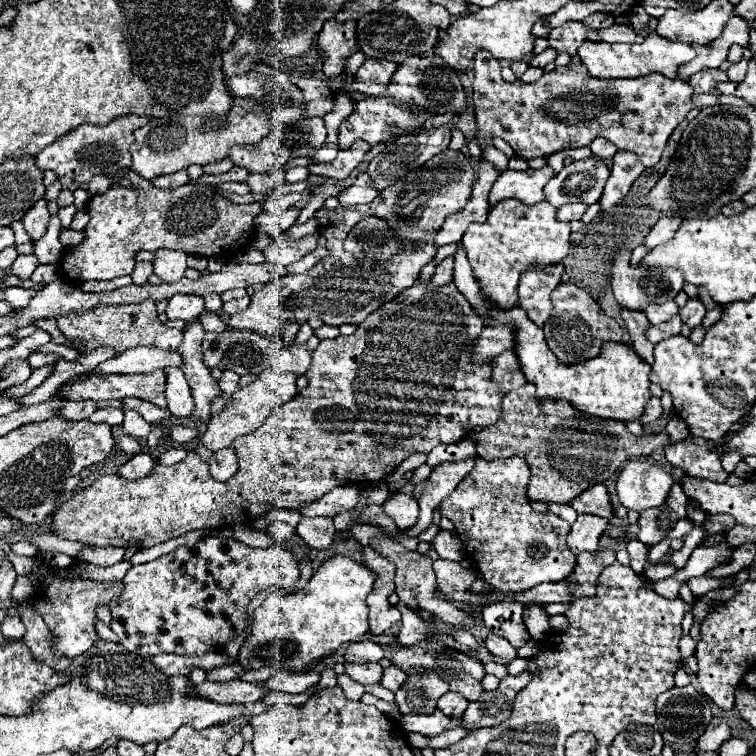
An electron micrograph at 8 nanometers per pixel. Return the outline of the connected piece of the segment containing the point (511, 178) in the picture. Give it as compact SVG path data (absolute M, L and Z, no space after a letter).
M545 166L539 170L505 170L495 180L491 192L489 192L489 206L493 208L497 202L505 198L515 198L523 204L537 204L543 200L543 186L553 178L553 168Z

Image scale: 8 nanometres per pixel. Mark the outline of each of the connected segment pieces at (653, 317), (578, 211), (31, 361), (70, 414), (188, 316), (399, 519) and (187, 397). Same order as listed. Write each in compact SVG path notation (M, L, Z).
M673 300L669 304L653 304L653 308L647 308L645 314L651 324L663 324L679 314L679 306Z
M565 204L563 208L557 210L557 220L559 222L573 222L573 220L581 220L583 212L587 206L583 204Z
M31 354L29 358L27 358L27 364L35 370L35 368L41 368L41 366L45 366L45 364L51 364L51 362L57 362L61 356L59 354Z
M67 400L67 402L63 402L63 406L61 406L61 412L59 412L59 416L63 416L63 418L71 418L71 420L81 420L81 418L89 418L91 416L91 412L97 408L97 404L91 400Z
M175 294L167 306L167 318L169 320L179 318L179 320L189 322L189 320L199 318L203 312L205 312L203 298L193 296L193 294Z
M397 492L397 494L389 496L387 502L383 504L383 510L387 516L391 516L395 520L397 528L401 528L401 530L415 526L417 518L419 518L417 500L405 492Z
M167 368L167 408L169 412L183 420L189 418L191 412L195 410L195 402L193 402L193 394L189 388L189 382L185 378L185 374L181 372L181 368Z

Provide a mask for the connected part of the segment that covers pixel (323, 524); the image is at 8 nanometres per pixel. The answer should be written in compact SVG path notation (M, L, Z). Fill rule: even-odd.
M325 516L303 518L297 526L297 532L303 538L303 542L315 550L329 548L335 542L335 534L337 534L333 520L325 518Z

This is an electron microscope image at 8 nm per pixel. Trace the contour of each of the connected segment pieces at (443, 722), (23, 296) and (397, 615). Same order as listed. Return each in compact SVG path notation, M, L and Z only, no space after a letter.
M433 712L429 716L403 716L401 728L405 732L419 732L423 736L437 736L445 732L451 724L451 718L443 712Z
M13 286L13 288L7 288L3 294L5 294L5 300L13 306L13 310L17 310L17 308L23 308L23 304L29 304L29 300L31 300L39 290L41 290L41 288L29 288L29 290L25 290L25 288Z
M379 588L369 594L367 606L369 606L369 634L371 636L385 634L397 620L401 620L401 612L395 606L391 606L385 596L379 594Z

